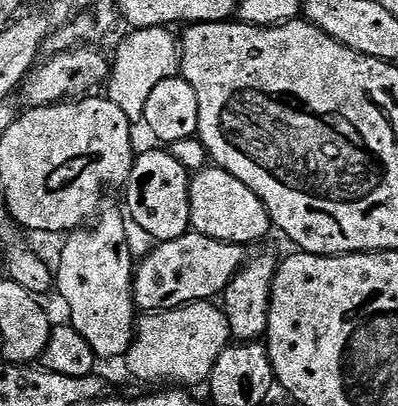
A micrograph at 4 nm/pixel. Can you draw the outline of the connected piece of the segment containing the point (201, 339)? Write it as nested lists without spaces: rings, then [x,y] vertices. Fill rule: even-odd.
[[[212,300],[187,302],[185,305],[177,306],[174,309],[159,310],[157,312],[142,312],[140,316],[136,318],[133,342],[129,348],[129,352],[126,353],[123,358],[123,364],[129,368],[131,376],[138,377],[141,381],[169,381],[165,383],[180,383],[185,387],[193,387],[189,385],[197,385],[200,381],[201,384],[208,382],[211,371],[215,367],[215,359],[219,359],[219,355],[229,344],[231,344],[231,338],[224,308],[222,308],[220,304],[214,303]]]

